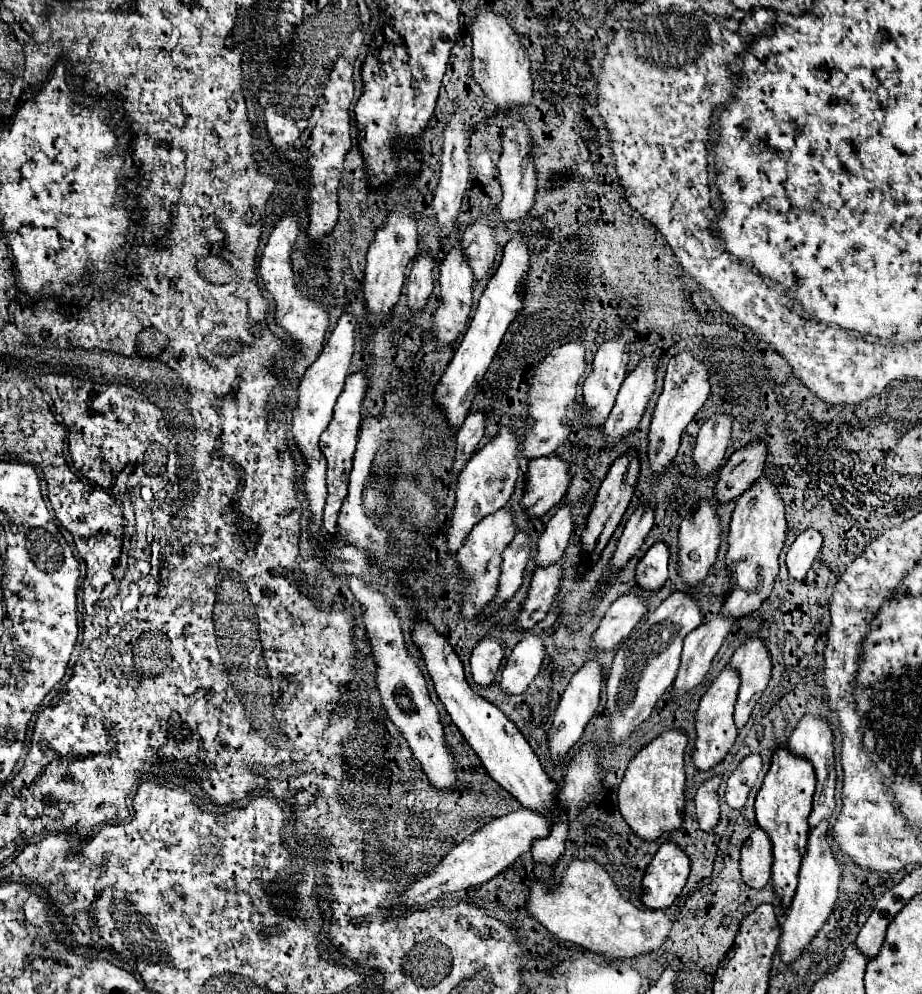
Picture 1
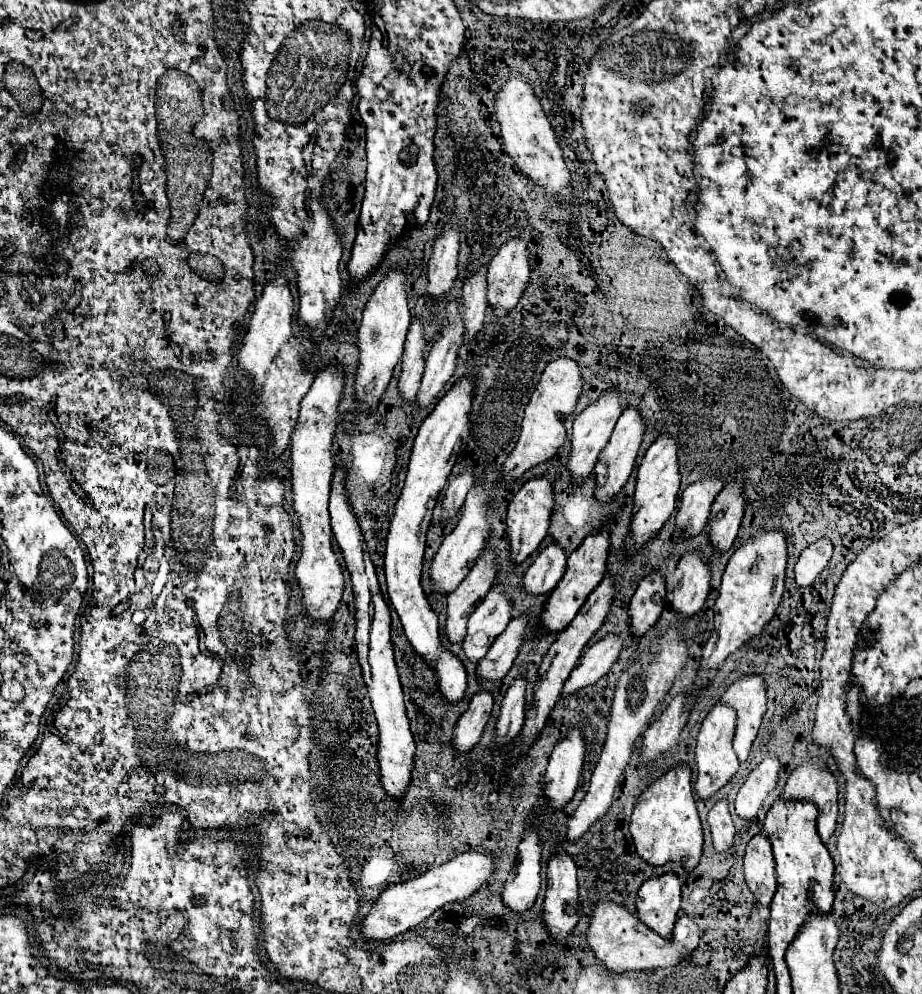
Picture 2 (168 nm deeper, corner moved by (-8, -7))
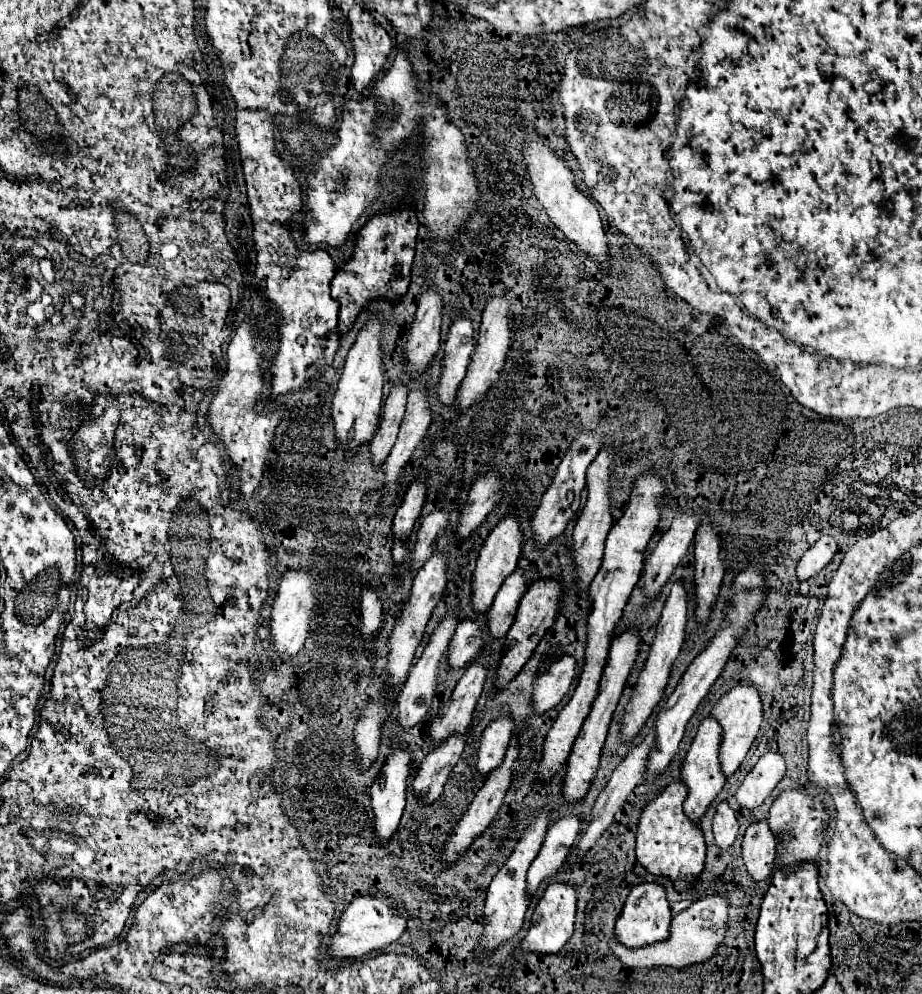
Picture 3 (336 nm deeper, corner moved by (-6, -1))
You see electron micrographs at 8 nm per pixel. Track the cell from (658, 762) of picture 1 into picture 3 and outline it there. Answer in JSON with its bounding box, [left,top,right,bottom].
[636,781,706,893]

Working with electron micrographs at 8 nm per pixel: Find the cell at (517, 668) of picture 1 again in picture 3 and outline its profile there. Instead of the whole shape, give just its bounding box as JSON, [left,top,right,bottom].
[476,719,514,777]

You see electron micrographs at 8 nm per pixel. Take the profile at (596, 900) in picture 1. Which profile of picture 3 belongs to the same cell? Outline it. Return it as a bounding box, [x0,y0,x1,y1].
[610,895,728,967]

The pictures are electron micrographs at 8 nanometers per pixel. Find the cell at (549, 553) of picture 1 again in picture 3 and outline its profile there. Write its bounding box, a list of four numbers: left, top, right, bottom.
[488,569,526,639]

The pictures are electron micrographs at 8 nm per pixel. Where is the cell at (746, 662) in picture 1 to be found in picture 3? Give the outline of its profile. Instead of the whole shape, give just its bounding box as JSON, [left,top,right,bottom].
[710,685,762,777]

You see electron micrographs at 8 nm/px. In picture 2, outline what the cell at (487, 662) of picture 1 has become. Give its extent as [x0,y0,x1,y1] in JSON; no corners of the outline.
[454,691,494,753]

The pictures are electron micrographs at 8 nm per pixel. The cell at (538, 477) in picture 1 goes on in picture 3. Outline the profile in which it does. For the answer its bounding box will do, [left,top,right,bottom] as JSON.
[472,515,522,615]

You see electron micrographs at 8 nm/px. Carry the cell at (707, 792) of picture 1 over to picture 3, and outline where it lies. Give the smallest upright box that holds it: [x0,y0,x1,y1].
[714,801,738,849]

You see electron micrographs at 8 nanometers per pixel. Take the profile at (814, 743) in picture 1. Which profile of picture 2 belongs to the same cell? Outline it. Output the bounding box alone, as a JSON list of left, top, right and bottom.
[782,757,838,843]

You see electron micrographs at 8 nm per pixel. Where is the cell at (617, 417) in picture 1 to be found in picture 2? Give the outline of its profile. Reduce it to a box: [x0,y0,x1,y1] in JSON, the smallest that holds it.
[594,407,646,499]

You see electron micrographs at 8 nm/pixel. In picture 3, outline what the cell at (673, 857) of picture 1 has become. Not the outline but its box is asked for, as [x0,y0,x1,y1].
[614,883,672,947]

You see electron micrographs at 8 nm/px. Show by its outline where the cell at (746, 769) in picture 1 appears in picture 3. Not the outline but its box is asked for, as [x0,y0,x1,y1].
[736,753,786,809]

